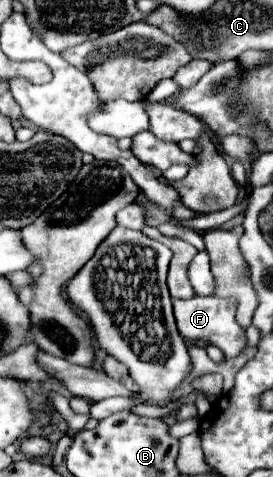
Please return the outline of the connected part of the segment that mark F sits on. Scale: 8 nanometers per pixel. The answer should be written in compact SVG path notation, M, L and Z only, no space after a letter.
M193 296L187 300L173 300L173 310L175 310L177 328L181 336L187 340L205 340L209 344L215 344L217 348L223 350L225 358L235 358L247 346L245 332L241 332L233 316L233 300L217 300L215 296L207 298Z

